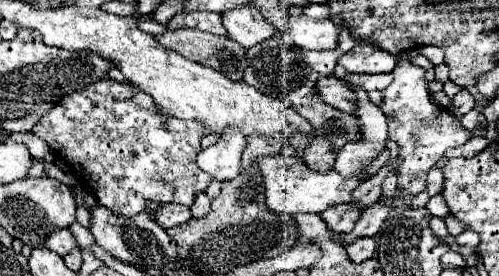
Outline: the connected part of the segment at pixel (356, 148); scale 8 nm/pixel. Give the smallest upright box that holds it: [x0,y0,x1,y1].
[334,86,388,180]

